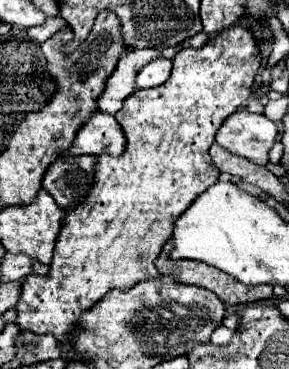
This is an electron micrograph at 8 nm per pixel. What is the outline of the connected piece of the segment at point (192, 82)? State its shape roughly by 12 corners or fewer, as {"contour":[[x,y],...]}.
{"contour":[[234,25],[172,59],[114,115],[46,277],[16,323],[74,343],[112,289],[160,277],[176,219],[260,53]]}

